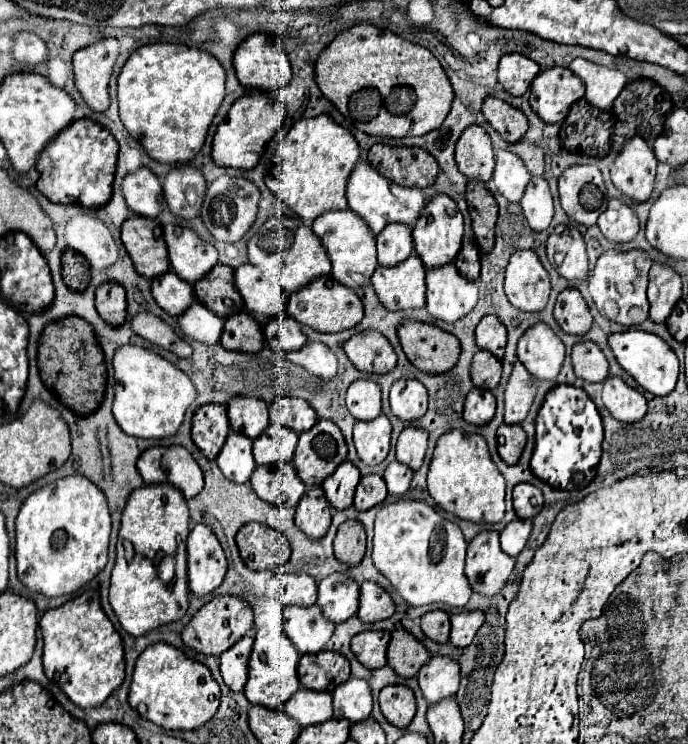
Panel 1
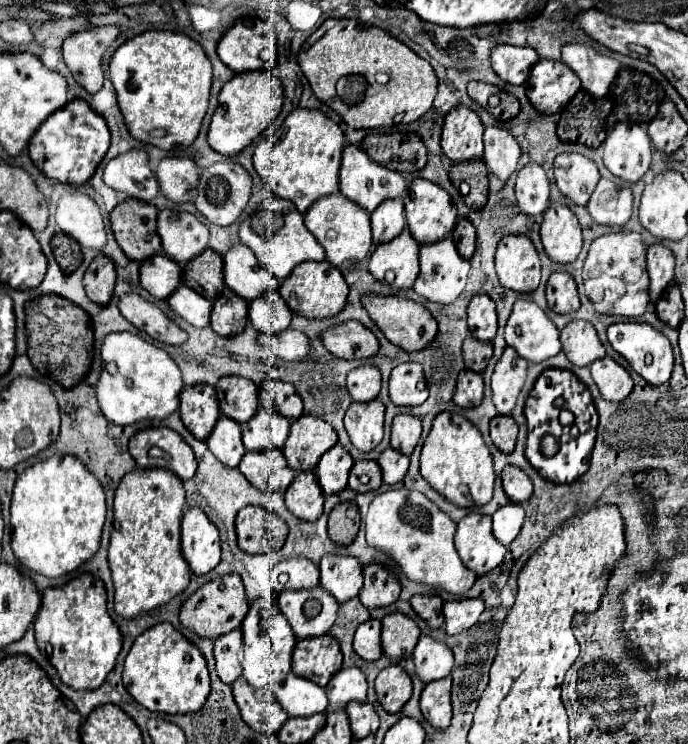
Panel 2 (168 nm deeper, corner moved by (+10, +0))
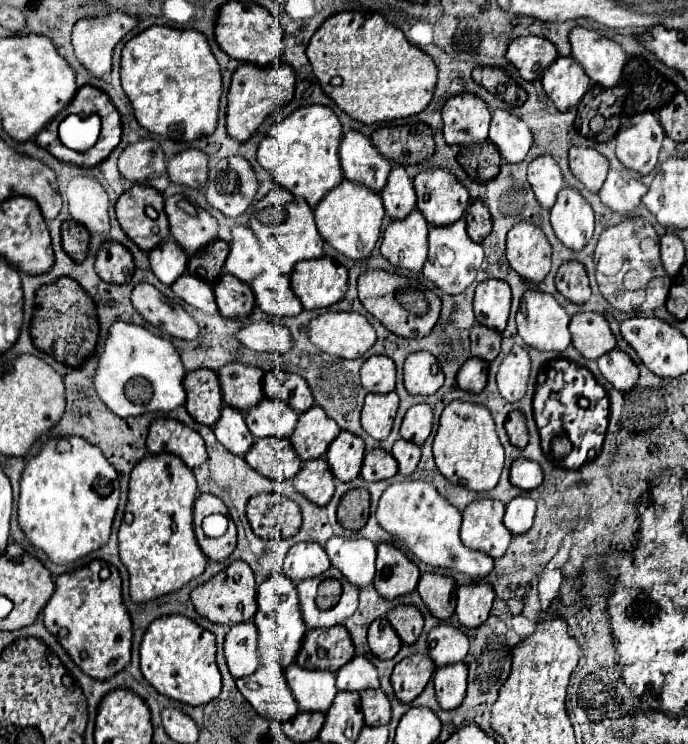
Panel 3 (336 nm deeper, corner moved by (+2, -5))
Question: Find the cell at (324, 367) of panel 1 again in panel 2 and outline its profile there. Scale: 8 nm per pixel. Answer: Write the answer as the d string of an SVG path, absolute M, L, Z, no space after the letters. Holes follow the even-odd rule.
M285 330L285 334L259 334L259 342L277 358L305 360L311 352L311 342L303 332Z

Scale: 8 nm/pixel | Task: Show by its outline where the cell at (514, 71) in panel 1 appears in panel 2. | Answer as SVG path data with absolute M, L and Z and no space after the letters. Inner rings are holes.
M501 44L491 50L491 64L495 74L509 84L523 84L537 60L539 56L533 48Z

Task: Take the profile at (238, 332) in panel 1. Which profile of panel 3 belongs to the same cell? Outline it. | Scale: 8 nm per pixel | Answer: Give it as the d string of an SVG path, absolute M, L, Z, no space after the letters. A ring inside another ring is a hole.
M223 273L219 277L213 291L219 313L223 313L225 317L247 317L255 307L255 295L251 287L229 273Z

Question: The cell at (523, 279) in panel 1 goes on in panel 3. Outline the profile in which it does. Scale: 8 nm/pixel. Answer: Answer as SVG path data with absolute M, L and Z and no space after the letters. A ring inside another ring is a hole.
M521 221L507 233L507 259L523 279L541 283L551 269L551 245L537 225Z

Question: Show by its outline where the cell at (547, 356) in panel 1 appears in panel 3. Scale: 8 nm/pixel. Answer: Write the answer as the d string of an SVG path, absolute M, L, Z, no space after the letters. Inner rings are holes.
M529 289L523 295L525 315L517 313L517 329L525 345L539 351L563 351L571 343L569 315L559 301L537 289Z

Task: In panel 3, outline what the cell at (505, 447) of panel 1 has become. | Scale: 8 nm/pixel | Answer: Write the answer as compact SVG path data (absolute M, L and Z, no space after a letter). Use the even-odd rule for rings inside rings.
M511 411L507 415L505 429L507 429L511 443L519 449L525 449L525 445L529 441L529 433L527 433L527 425L525 425L525 415L521 411Z

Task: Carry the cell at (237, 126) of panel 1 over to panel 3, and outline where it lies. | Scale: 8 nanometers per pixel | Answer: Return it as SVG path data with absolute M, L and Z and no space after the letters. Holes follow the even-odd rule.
M279 61L269 67L259 67L253 63L241 63L231 81L229 101L227 101L227 131L237 141L247 141L257 127L283 103L289 103L295 93L295 71L289 63Z

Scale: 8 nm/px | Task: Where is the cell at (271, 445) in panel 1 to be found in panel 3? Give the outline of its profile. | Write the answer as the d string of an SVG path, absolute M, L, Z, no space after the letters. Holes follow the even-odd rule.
M263 397L259 405L245 411L245 423L255 439L261 437L291 437L297 423L297 413L279 399Z

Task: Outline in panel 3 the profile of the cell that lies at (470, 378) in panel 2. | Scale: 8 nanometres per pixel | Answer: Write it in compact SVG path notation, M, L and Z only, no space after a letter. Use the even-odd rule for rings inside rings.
M471 357L469 361L463 363L461 371L457 373L457 385L465 391L479 393L487 385L487 367L489 363L477 357Z

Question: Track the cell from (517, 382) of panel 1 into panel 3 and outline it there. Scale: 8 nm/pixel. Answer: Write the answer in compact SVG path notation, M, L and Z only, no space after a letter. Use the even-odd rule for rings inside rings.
M513 345L497 371L497 387L507 401L515 403L525 395L529 367L531 365L529 365L527 349L523 345Z

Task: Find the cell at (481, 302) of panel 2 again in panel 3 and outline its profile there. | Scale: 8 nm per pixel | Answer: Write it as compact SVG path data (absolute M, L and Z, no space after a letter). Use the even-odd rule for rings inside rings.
M485 279L475 289L475 317L481 325L503 331L509 309L511 309L511 289L501 279Z

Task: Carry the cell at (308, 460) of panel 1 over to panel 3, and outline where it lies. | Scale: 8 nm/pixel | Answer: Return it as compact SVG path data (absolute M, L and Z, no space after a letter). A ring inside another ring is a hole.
M313 405L309 411L299 415L297 427L291 435L291 443L297 455L303 461L317 459L325 455L329 443L339 435L339 425L321 411L321 407Z

